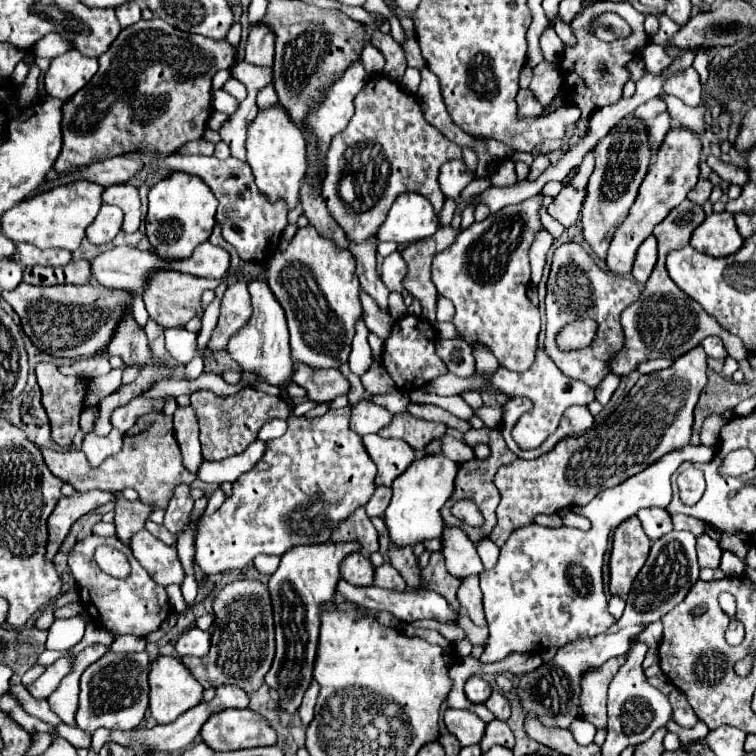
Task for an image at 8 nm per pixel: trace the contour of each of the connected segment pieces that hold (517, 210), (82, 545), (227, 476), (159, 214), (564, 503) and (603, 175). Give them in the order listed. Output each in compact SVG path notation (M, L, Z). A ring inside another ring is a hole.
M535 195L531 199L525 199L517 205L509 205L497 213L491 213L483 221L475 221L471 227L463 229L455 243L447 249L435 255L433 259L433 283L439 291L439 295L447 297L455 305L455 327L463 335L467 343L471 341L483 341L489 345L493 355L499 359L499 363L511 371L525 371L529 363L533 361L535 349L537 349L537 335L539 335L539 311L537 307L527 299L527 285L529 285L529 249L535 241L537 233L543 229L539 211L543 203L543 195Z
M89 535L83 541L79 541L69 555L69 569L79 585L81 591L81 603L85 611L91 615L91 619L99 621L109 633L115 637L119 635L135 635L135 637L145 637L151 631L157 631L159 625L169 617L171 605L165 593L165 587L157 585L147 571L137 563L133 553L117 539L117 537L97 537ZM99 545L111 545L117 551L121 551L131 565L131 573L125 579L115 579L99 569L99 565L93 559L93 551Z
M255 441L241 455L227 457L227 459L221 459L215 463L205 461L205 463L201 463L199 479L205 483L213 483L213 485L221 485L225 481L235 483L239 479L239 475L243 475L255 467L255 463L261 459L263 451L265 451L265 443Z
M175 171L169 173L165 179L157 181L149 189L149 211L147 211L147 237L151 241L153 251L163 259L185 259L193 253L193 249L207 241L213 225L215 225L215 209L217 199L205 187L201 177Z
M701 345L677 357L671 367L641 375L625 401L611 417L589 429L581 437L565 437L551 451L537 459L515 459L501 467L495 485L501 493L497 507L497 527L489 539L503 547L513 531L533 523L535 515L555 515L573 505L587 505L607 483L615 487L631 475L645 471L667 453L683 449L691 439L693 409L707 383L707 355Z
M627 115L603 139L599 139L599 143L593 149L593 155L595 155L595 169L587 183L587 197L583 201L579 221L583 225L583 237L593 249L593 253L599 259L605 259L613 231L623 223L625 215L629 213L629 207L637 197L637 189L653 157L647 125L635 115Z

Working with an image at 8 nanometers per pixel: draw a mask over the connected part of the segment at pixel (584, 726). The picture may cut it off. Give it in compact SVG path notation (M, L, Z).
M579 718L571 723L569 730L575 741L580 745L589 745L589 743L592 743L597 731L593 724Z

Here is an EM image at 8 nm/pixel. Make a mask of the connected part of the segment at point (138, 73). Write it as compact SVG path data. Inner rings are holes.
M141 19L133 27L125 27L97 61L97 75L63 105L63 149L55 163L57 171L65 171L73 165L91 165L127 153L139 153L143 165L149 167L161 155L171 155L185 143L201 139L205 123L213 113L211 77L219 69L231 69L235 49L227 41L213 41L203 35L179 31L163 19Z

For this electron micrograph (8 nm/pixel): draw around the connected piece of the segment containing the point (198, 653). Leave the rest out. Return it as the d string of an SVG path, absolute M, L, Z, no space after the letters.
M193 627L189 631L185 631L179 641L175 643L177 653L183 655L195 655L195 657L203 657L207 655L211 645L211 633L209 631L201 631L199 627Z

